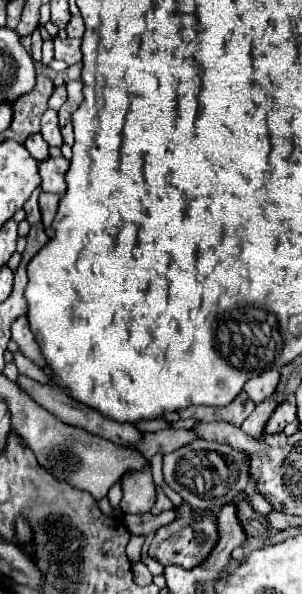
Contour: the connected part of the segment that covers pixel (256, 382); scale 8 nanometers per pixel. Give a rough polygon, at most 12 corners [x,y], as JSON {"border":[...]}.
{"border":[[276,368],[250,378],[246,394],[258,404],[276,390]]}

